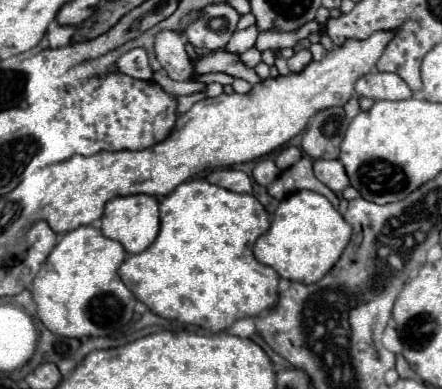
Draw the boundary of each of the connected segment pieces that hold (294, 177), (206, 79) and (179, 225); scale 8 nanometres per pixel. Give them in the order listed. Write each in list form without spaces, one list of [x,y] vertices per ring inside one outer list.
[[[302,157],[296,165],[292,165],[290,169],[286,169],[278,181],[274,185],[268,187],[268,193],[274,199],[284,199],[286,195],[294,193],[294,191],[302,191],[302,189],[310,189],[316,191],[320,195],[324,195],[334,207],[338,207],[338,197],[324,185],[320,183],[314,173],[312,173],[312,161],[308,157]]]
[[[210,73],[210,75],[202,75],[202,77],[196,77],[192,75],[192,81],[198,81],[198,83],[222,83],[222,85],[230,85],[234,79],[230,75],[224,75],[224,73]]]
[[[194,178],[178,185],[168,197],[162,199],[160,233],[156,241],[146,251],[130,255],[120,265],[118,275],[134,297],[152,313],[198,325],[212,333],[226,331],[234,321],[258,317],[262,311],[268,311],[278,303],[278,273],[268,265],[258,263],[252,253],[256,239],[266,233],[266,229],[270,229],[270,217],[256,197],[222,189],[208,183],[205,178]]]

